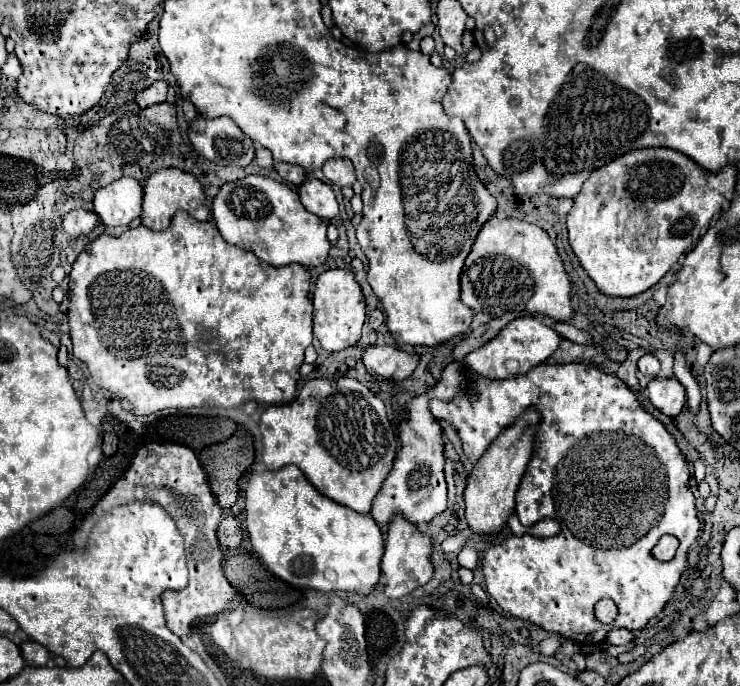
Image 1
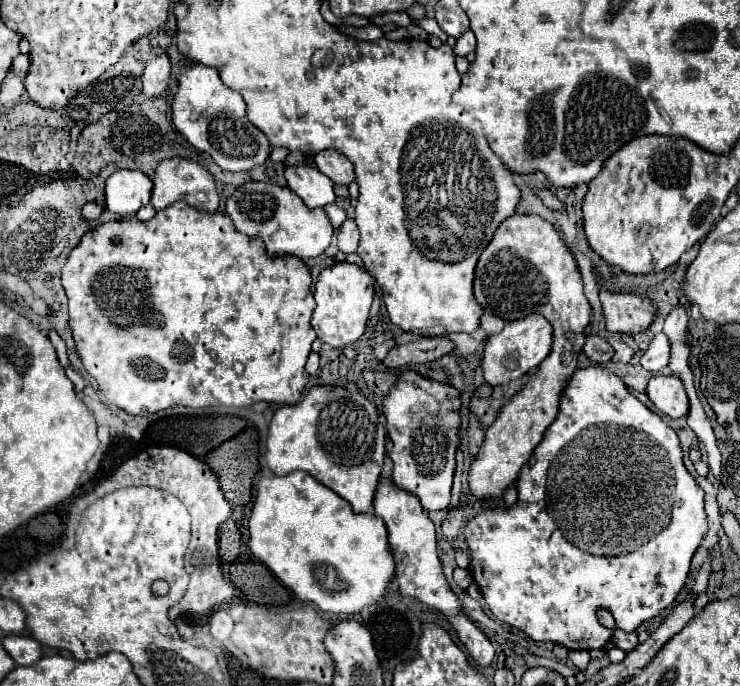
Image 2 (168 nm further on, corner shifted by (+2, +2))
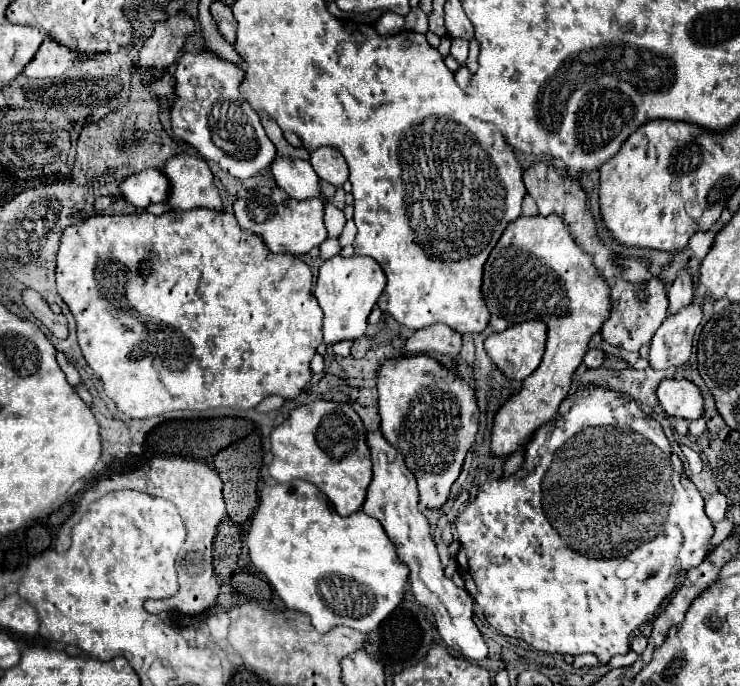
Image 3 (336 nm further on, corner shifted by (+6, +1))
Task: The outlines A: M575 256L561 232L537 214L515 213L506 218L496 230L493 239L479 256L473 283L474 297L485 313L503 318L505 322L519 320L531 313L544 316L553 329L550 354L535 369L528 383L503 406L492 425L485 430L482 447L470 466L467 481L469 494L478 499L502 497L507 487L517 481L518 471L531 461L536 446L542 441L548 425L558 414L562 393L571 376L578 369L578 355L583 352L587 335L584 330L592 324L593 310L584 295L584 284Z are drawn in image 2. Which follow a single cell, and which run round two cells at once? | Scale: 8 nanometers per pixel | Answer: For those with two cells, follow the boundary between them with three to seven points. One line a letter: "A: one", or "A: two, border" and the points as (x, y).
A: one

